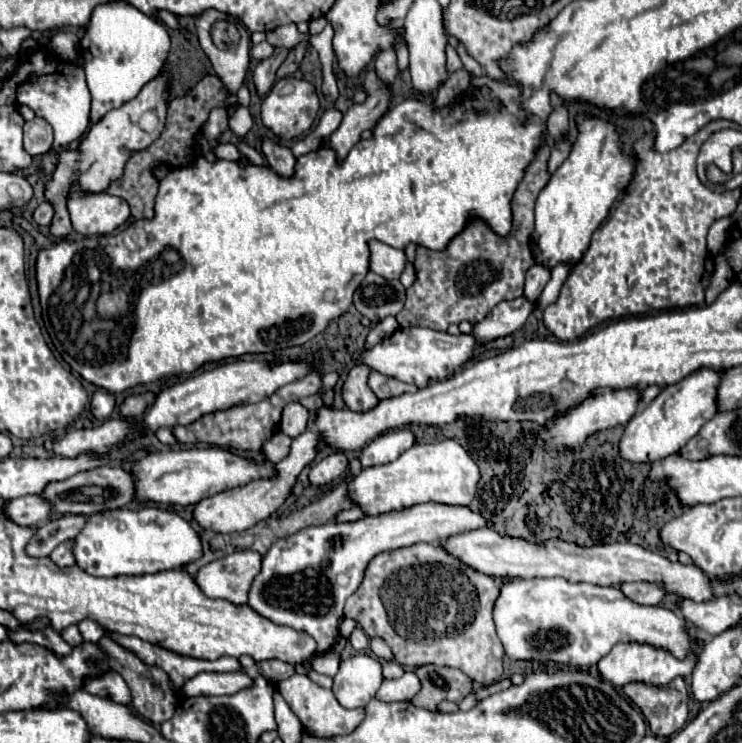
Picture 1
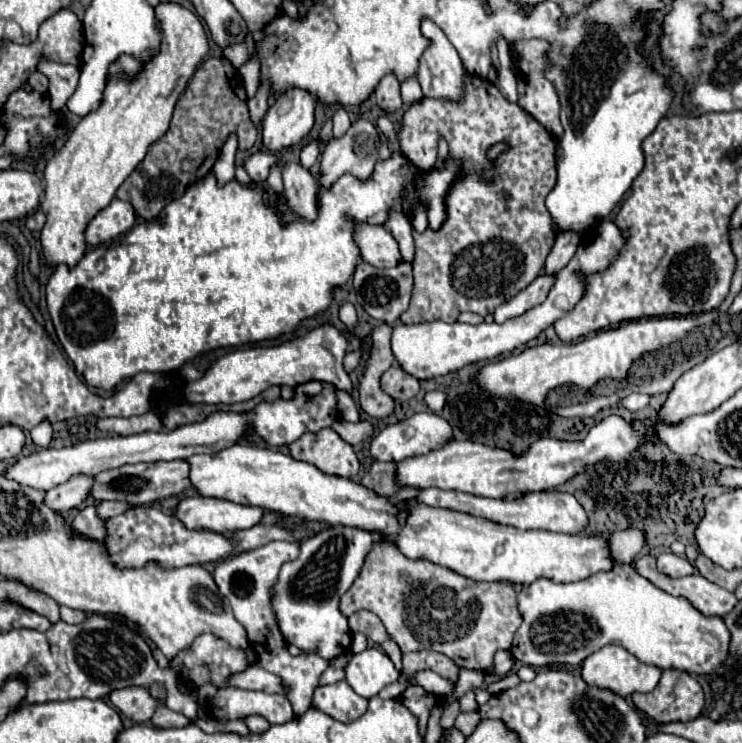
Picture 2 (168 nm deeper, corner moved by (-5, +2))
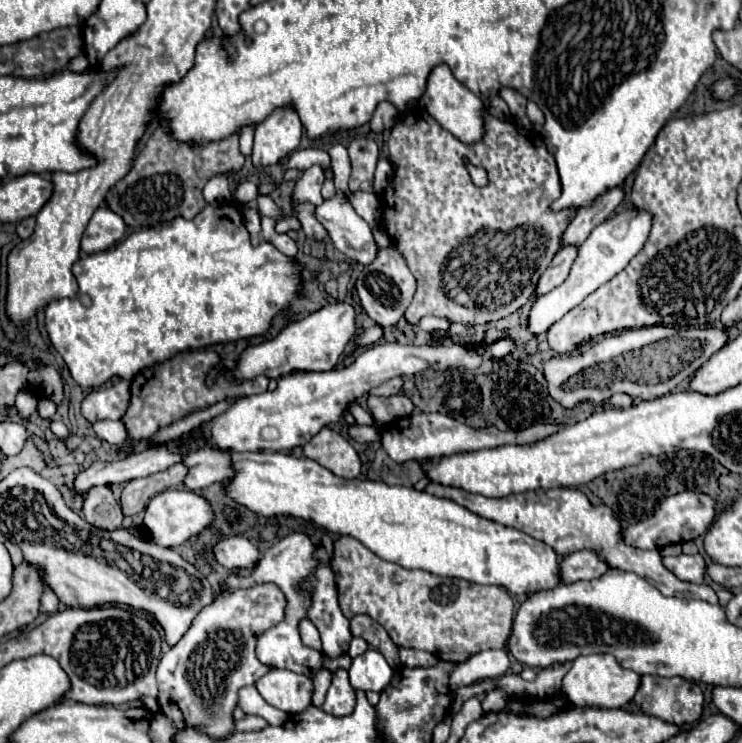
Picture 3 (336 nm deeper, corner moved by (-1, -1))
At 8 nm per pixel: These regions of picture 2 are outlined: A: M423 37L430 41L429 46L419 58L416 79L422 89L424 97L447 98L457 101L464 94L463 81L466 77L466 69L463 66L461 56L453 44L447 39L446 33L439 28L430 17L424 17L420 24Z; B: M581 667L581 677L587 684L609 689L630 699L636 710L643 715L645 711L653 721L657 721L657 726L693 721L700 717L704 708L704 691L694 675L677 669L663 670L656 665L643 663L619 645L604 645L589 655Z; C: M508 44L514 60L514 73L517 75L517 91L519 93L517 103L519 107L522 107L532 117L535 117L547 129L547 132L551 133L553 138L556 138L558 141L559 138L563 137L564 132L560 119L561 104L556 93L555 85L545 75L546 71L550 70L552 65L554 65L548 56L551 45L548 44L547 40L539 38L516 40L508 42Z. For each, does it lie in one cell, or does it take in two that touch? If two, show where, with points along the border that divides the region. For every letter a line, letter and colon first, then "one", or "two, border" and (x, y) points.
A: one
B: two, border (664, 670), (653, 689), (648, 692), (636, 691), (630, 696), (630, 699)
C: one

